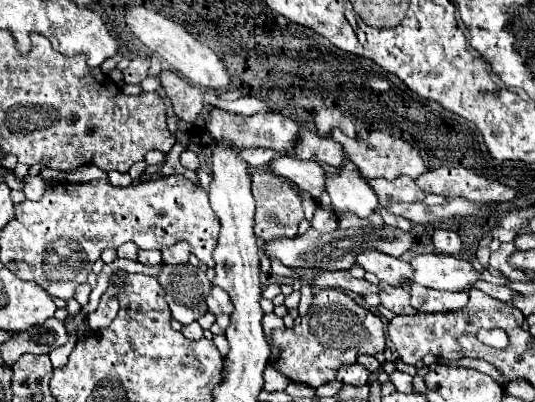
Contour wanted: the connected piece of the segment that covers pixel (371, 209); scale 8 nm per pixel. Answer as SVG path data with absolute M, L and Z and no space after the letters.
M347 161L347 165L343 165L343 169L339 171L339 177L331 177L327 173L327 193L331 197L333 211L337 215L353 213L361 219L375 213L379 209L377 197L375 193L371 193L367 181L355 171L355 165Z

